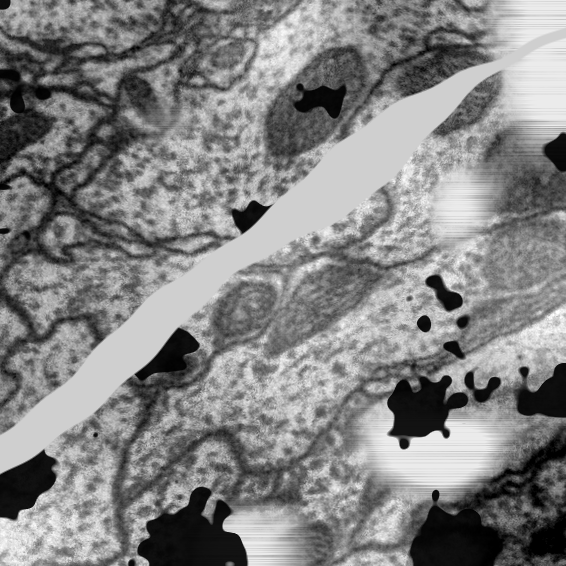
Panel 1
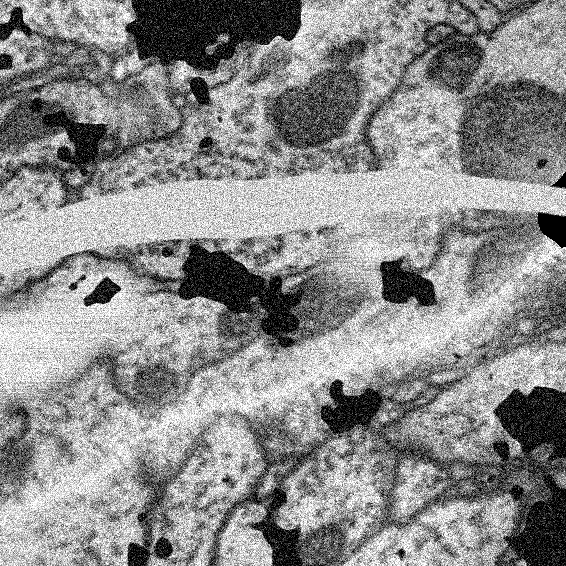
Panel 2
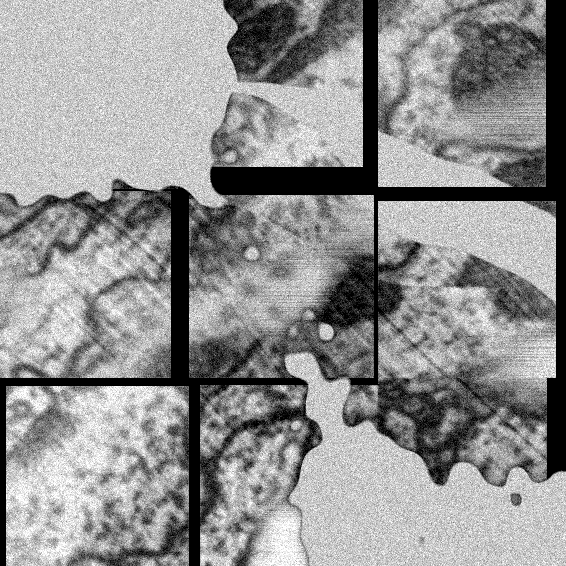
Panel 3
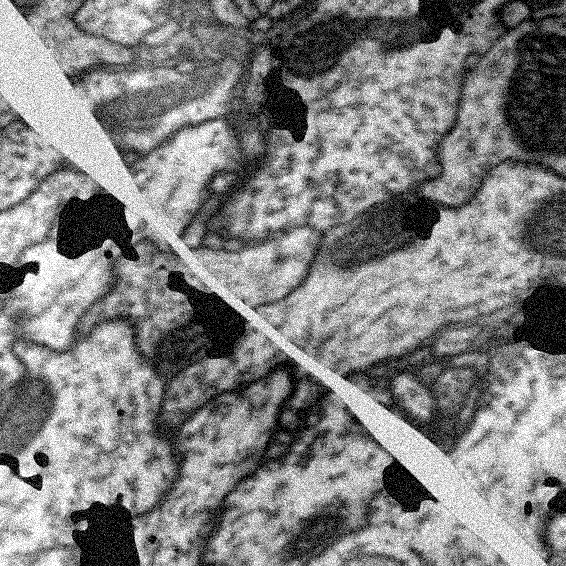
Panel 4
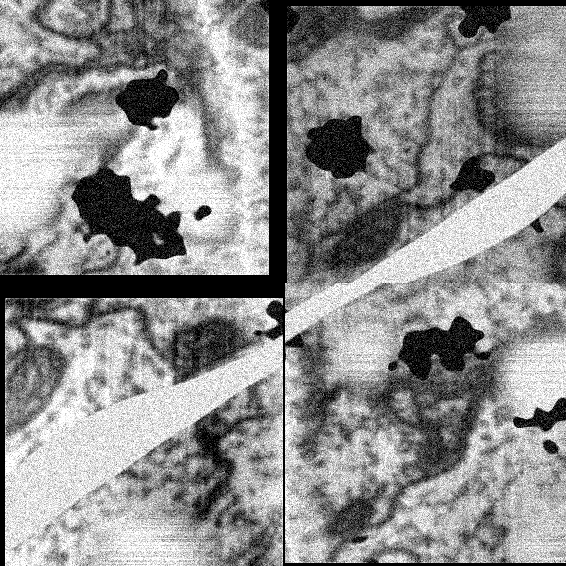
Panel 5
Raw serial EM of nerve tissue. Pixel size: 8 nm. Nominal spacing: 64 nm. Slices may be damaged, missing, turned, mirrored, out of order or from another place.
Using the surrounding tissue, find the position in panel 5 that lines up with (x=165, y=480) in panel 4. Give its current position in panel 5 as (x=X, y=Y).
(x=202, y=501)

